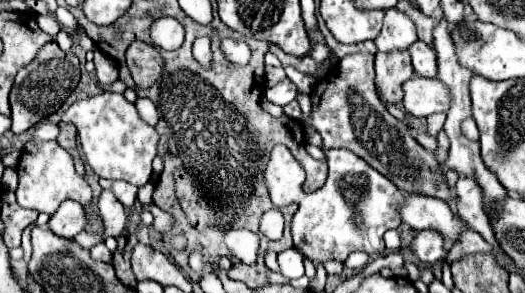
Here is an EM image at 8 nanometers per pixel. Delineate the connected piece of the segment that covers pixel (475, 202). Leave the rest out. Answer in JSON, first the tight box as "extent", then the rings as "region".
{"extent":[457,177,505,255],"region":[[[459,177],[457,185],[457,211],[460,217],[465,217],[471,229],[475,229],[499,255],[505,255],[505,251],[499,249],[499,243],[495,241],[495,233],[489,227],[489,217],[483,211],[483,199],[481,199],[481,189],[473,179]]]}

